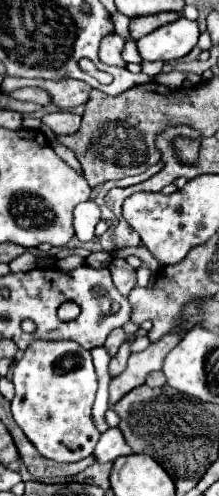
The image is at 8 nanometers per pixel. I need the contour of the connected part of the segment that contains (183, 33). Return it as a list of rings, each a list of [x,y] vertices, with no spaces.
[[[179,18],[173,24],[165,24],[163,28],[157,28],[155,32],[143,36],[137,40],[139,56],[143,60],[177,60],[193,50],[199,38],[197,22],[191,22],[187,18]]]

